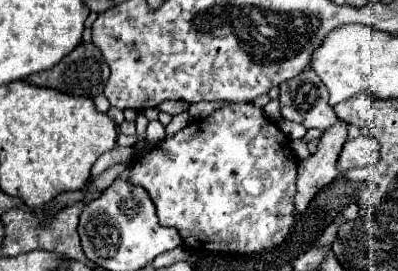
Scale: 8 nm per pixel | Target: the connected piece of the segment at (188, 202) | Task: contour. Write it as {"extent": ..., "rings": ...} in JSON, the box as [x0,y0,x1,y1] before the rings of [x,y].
{"extent":[127,103,297,253],"rings":[[[233,103],[155,143],[129,165],[127,181],[149,193],[157,207],[159,223],[175,227],[189,251],[255,253],[275,247],[287,237],[295,221],[293,197],[297,159],[289,137],[275,123],[269,123],[271,121],[265,119],[263,109],[253,103]]]}

